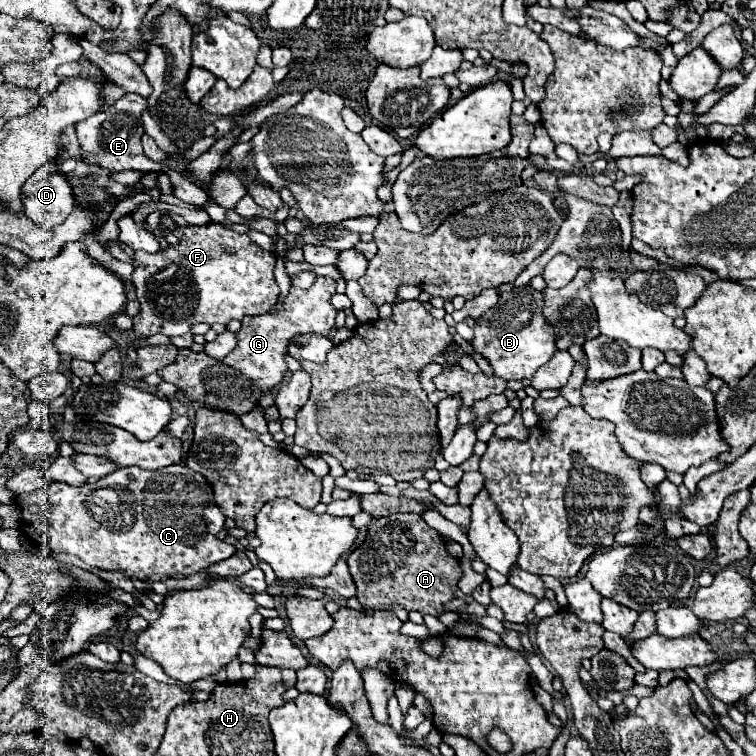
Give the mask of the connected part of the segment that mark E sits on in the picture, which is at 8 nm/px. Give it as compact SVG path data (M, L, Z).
M126 93L108 111L94 113L90 119L80 121L76 125L76 137L78 137L80 149L82 149L82 159L86 159L90 165L98 165L108 171L126 171L126 169L160 171L162 165L150 161L144 155L142 143L140 143L140 137L144 135L140 115L146 107L148 107L148 103L144 97L140 97L136 93Z

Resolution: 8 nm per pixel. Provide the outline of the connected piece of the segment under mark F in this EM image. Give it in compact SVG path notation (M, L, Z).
M204 225L204 227L180 227L184 239L178 247L168 247L166 251L147 253L136 251L133 255L134 273L132 285L136 289L136 299L140 303L138 315L132 317L134 333L138 337L152 337L156 333L162 335L184 335L196 323L222 323L226 325L232 319L242 319L244 315L260 315L268 313L270 307L278 301L278 285L274 279L274 263L276 255L272 251L264 251L256 245L248 235L234 233L224 225Z

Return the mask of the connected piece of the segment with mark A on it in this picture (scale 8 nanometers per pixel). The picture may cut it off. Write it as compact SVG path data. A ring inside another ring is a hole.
M416 513L372 519L368 527L360 529L348 557L348 567L358 587L356 597L366 609L390 609L392 603L400 603L408 611L420 611L422 615L430 613L434 617L444 611L456 611L462 617L486 615L484 605L458 589L462 569L458 559L446 553L442 535L430 527L420 529L420 517Z

